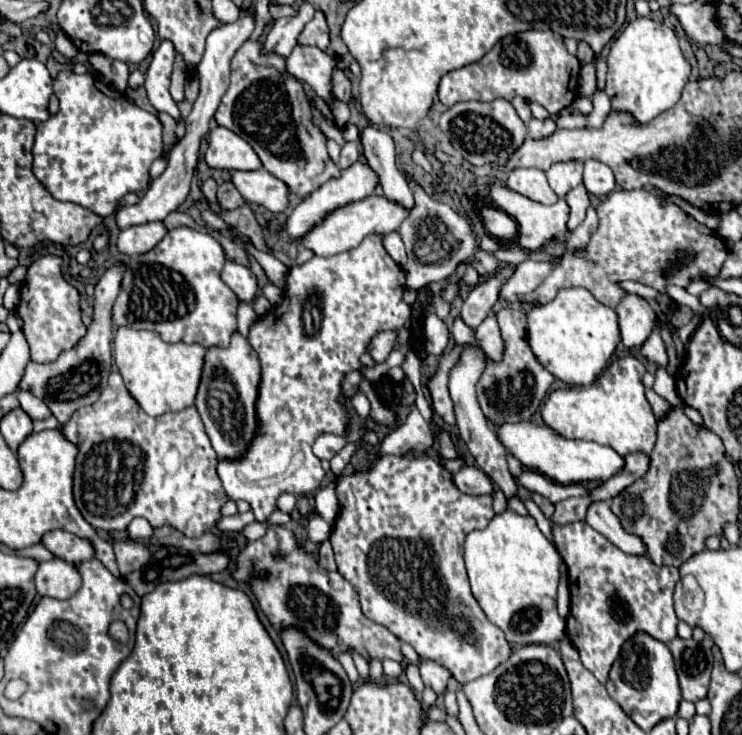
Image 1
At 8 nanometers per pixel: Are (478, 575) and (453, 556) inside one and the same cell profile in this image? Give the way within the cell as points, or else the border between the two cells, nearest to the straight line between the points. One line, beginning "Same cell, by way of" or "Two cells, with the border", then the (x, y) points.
Two cells, with the border (493, 518), (489, 521), (487, 527), (471, 531), (466, 536), (464, 542), (464, 562), (473, 597), (477, 600), (485, 617), (497, 627)

